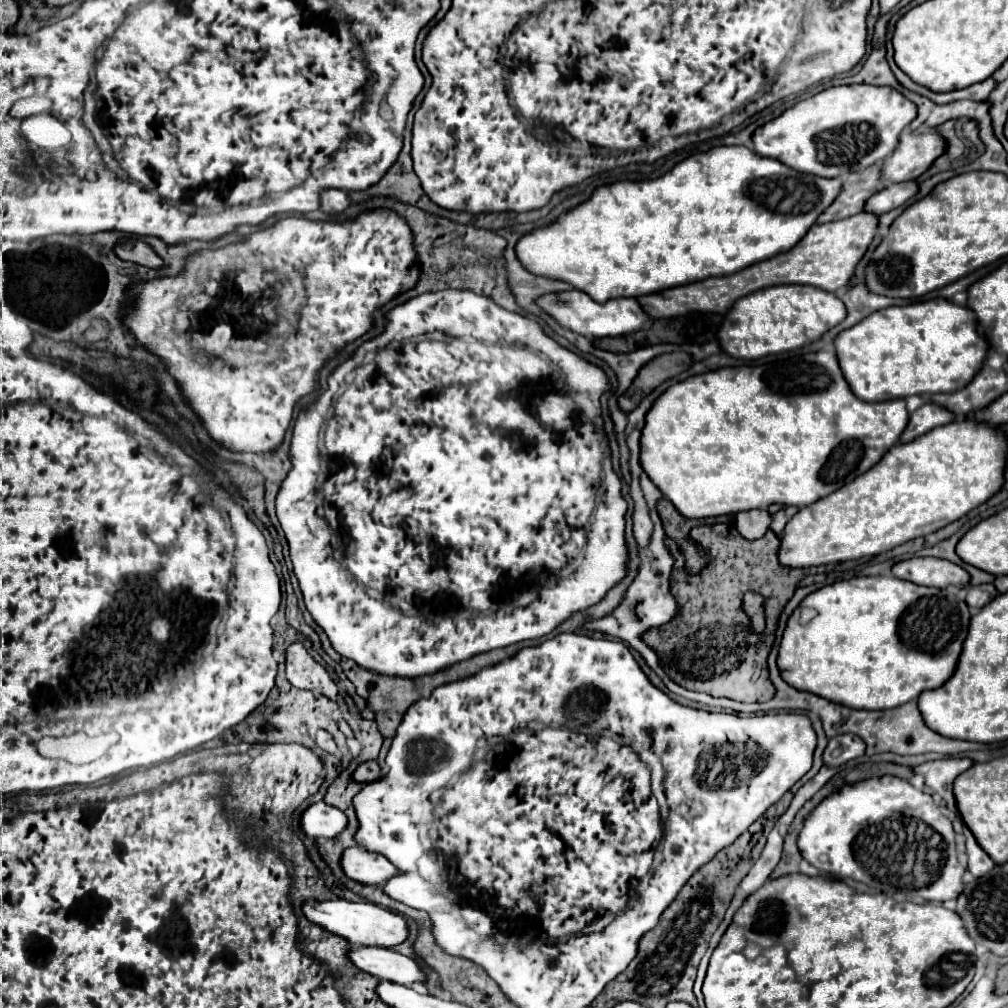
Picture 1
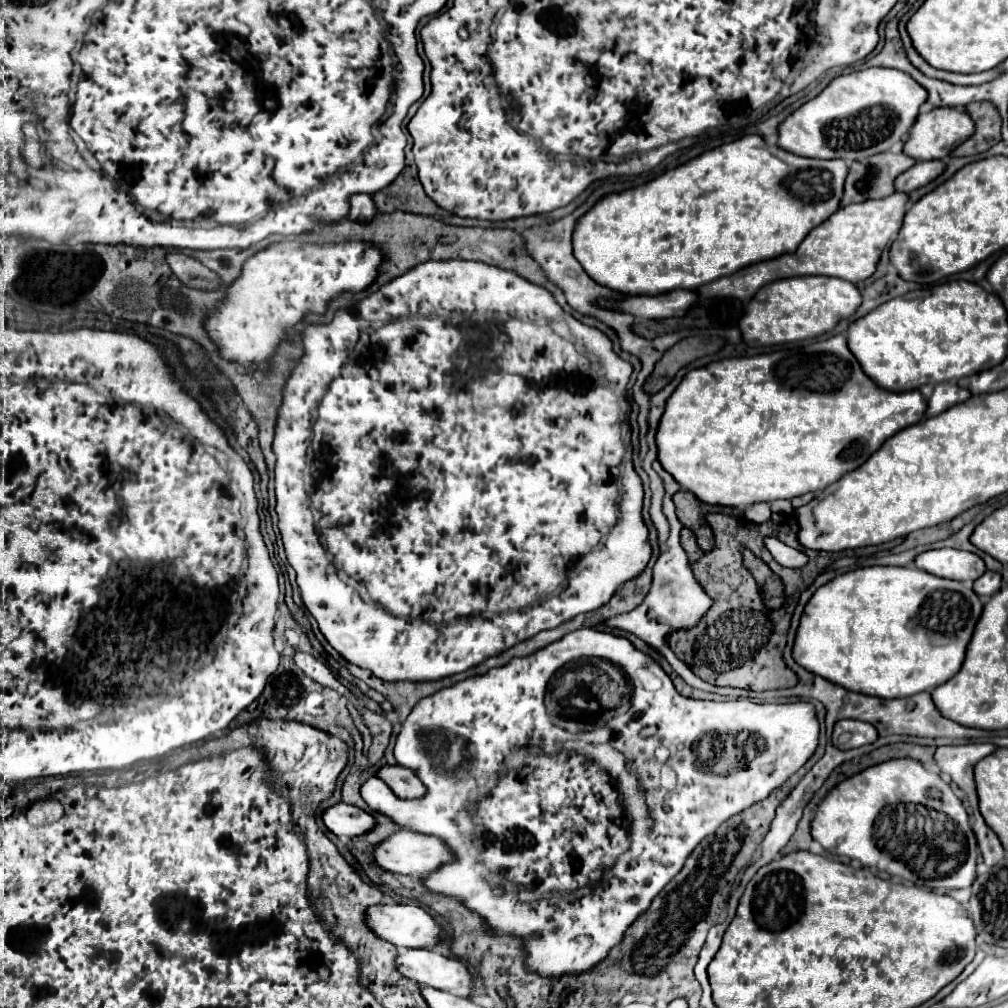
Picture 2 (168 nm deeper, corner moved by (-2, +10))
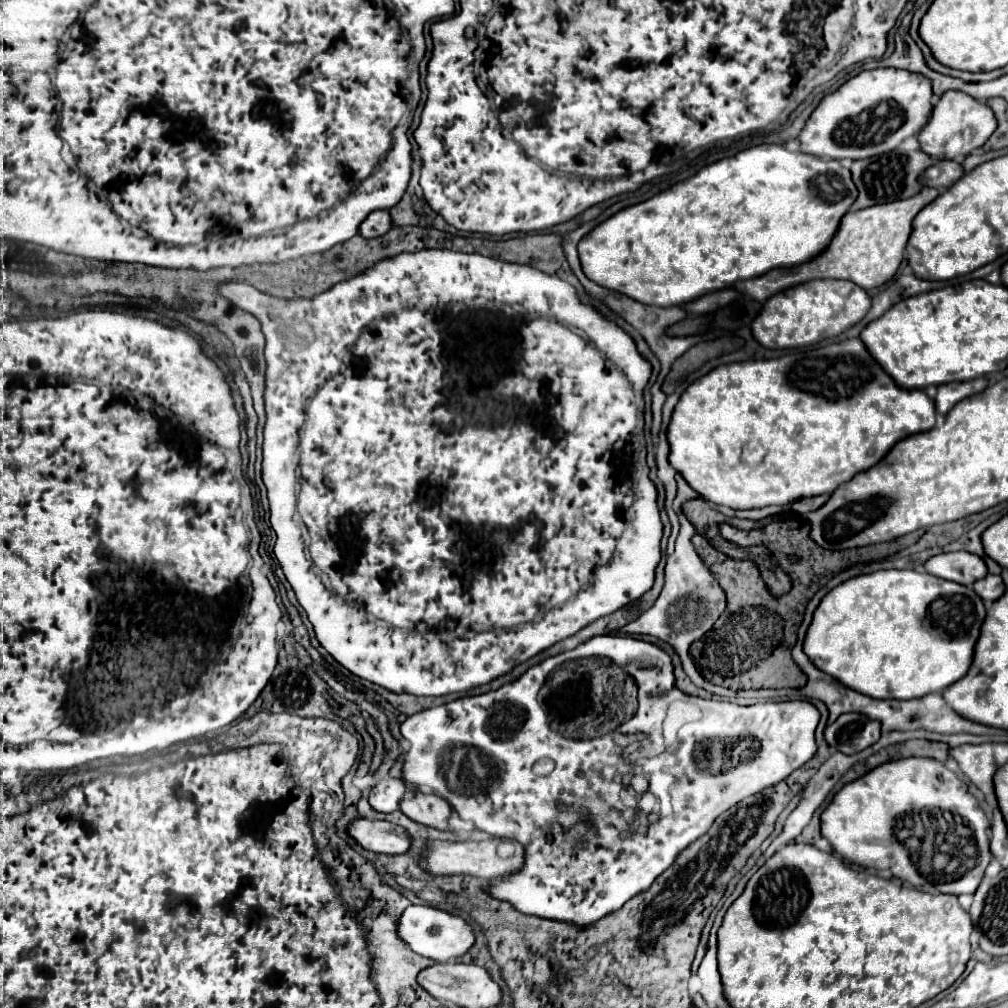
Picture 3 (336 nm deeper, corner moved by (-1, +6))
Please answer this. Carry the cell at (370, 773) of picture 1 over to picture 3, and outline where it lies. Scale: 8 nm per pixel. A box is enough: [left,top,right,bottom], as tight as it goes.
[401,792,453,832]

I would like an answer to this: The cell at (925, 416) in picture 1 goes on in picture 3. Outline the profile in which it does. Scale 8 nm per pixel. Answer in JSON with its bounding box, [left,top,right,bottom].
[935,378,987,414]

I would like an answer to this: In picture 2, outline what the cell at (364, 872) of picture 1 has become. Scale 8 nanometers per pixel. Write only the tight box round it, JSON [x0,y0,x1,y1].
[372,830,452,876]

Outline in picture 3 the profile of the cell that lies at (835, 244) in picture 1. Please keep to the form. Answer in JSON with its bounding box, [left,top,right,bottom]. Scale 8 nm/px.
[737,188,939,298]

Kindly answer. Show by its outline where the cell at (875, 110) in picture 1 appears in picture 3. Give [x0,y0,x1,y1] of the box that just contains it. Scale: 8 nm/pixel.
[799,68,933,160]

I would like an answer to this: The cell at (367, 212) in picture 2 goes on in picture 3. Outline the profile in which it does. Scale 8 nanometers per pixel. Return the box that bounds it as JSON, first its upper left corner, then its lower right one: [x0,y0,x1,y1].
[359,210,393,238]

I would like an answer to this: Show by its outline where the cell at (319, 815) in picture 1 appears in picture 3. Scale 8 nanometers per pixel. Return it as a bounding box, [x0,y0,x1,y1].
[349,818,411,854]

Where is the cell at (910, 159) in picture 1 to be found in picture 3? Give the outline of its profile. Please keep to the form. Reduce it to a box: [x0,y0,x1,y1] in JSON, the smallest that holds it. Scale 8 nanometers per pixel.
[919,90,997,160]

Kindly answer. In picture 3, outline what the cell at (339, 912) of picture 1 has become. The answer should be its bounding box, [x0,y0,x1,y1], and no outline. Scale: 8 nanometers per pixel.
[399,904,475,962]

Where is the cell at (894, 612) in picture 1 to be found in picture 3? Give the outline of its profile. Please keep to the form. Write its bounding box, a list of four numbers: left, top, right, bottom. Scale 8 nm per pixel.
[803,570,983,700]

